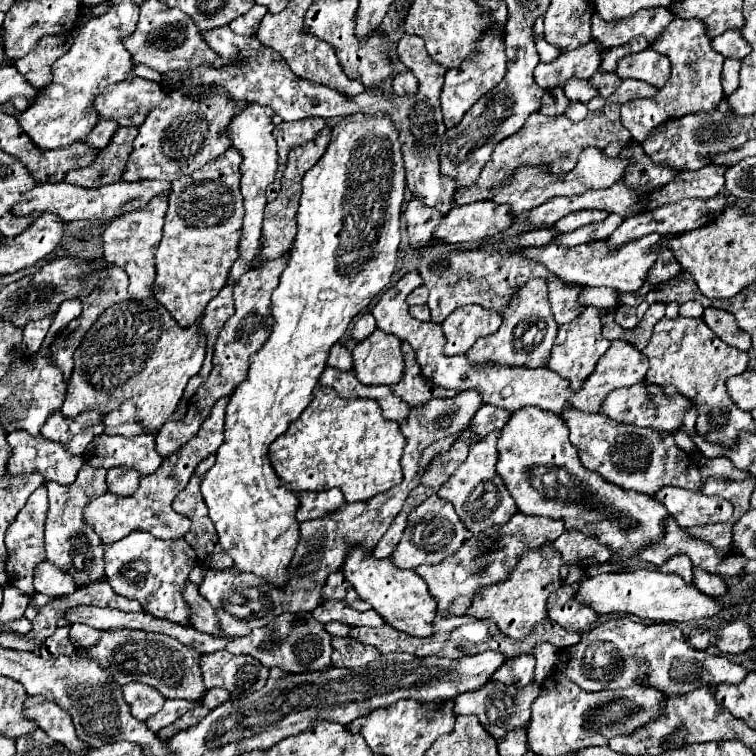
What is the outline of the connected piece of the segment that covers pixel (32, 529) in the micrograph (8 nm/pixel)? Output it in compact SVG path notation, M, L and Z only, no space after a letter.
M42 485L30 495L28 503L22 507L22 511L16 515L16 521L6 531L6 549L8 549L6 573L8 573L10 585L18 587L26 595L34 593L34 585L32 585L34 569L38 563L42 563L46 559L46 553L44 553L46 511L48 511L48 495L46 495L46 485Z

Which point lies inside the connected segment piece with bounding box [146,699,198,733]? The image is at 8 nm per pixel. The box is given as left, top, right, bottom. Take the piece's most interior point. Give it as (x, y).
(172, 710)

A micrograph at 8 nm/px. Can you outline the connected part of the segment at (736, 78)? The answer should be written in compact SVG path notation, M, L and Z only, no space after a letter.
M726 59L724 71L722 71L722 87L724 95L732 95L740 85L740 61L738 59Z

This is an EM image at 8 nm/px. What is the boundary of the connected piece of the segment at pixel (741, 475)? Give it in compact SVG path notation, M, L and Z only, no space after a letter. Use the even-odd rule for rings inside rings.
M718 457L718 459L710 459L704 467L700 467L700 475L702 475L702 479L708 479L710 475L718 475L724 479L746 479L746 475L750 475L750 473L738 471L730 459Z

